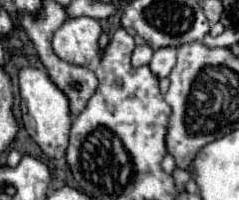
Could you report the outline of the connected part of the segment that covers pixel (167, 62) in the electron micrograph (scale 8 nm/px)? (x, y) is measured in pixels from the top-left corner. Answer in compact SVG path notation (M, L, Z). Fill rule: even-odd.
M160 48L154 52L148 66L156 78L166 78L172 72L174 64L176 64L176 48Z

